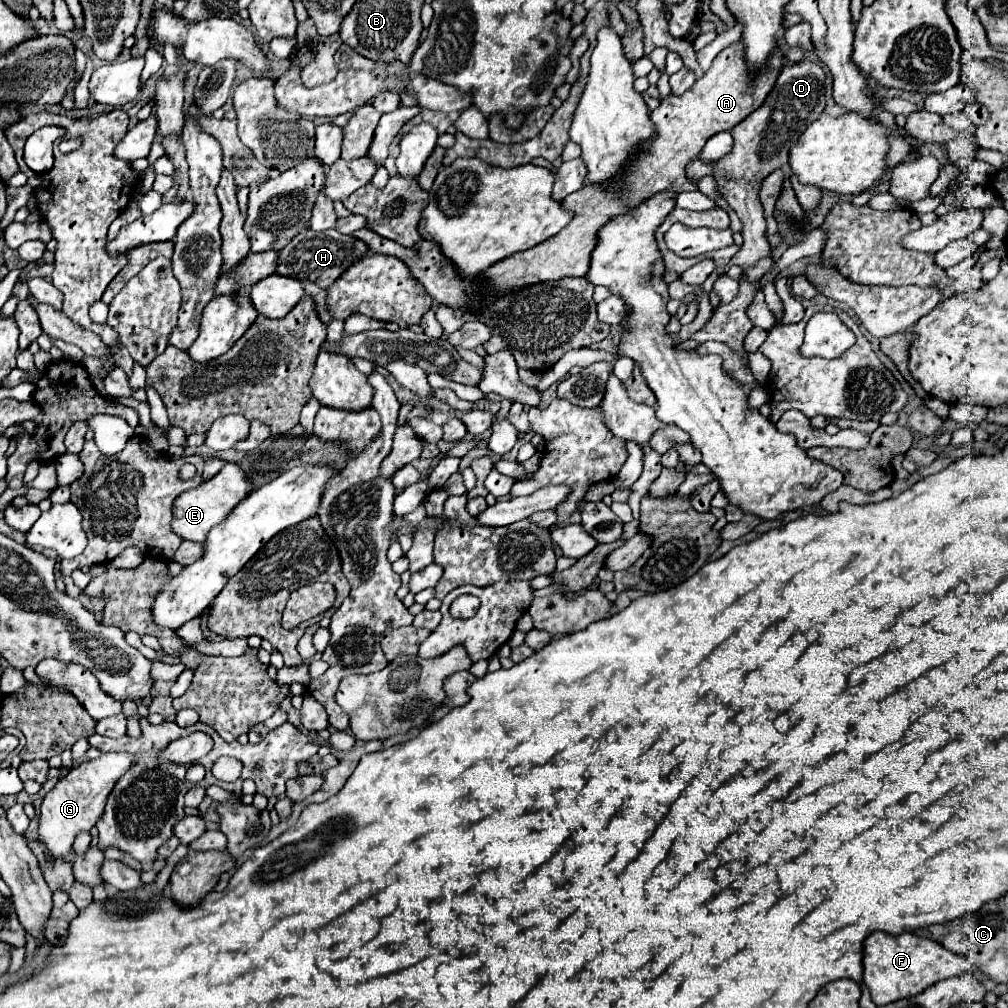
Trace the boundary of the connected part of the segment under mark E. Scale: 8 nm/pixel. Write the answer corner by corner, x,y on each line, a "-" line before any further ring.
225,463
225,467
209,481
203,481
197,489
193,491
185,491
175,499
173,505
173,521
171,521
171,529
183,537
183,539
191,539
191,541
205,541
207,533
219,525
221,521
225,521
225,517
249,495
253,493
253,479
249,479
249,475
241,469
241,465
237,463

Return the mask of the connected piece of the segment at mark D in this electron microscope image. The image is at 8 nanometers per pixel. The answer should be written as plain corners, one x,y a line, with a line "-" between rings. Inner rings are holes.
799,61
783,65
779,71
779,77
775,81
773,91
765,99
765,103
745,117
731,133
735,135
735,143
731,153
727,153
721,161
715,163
713,175
717,179
721,195
727,199
729,207
737,213
737,217
743,223
741,235
743,245
737,251
737,255
731,259
725,267
717,268
701,285
705,295
709,296
714,282
718,277
727,273
733,265
741,267
753,267
761,259
773,257
773,249
767,239
767,221
763,215
763,207
759,201
761,181
773,173
775,169
783,167
789,161
789,149
799,139
799,135
823,113
825,109
825,69
819,63
813,61
-
787,133
793,133
793,139
787,137

